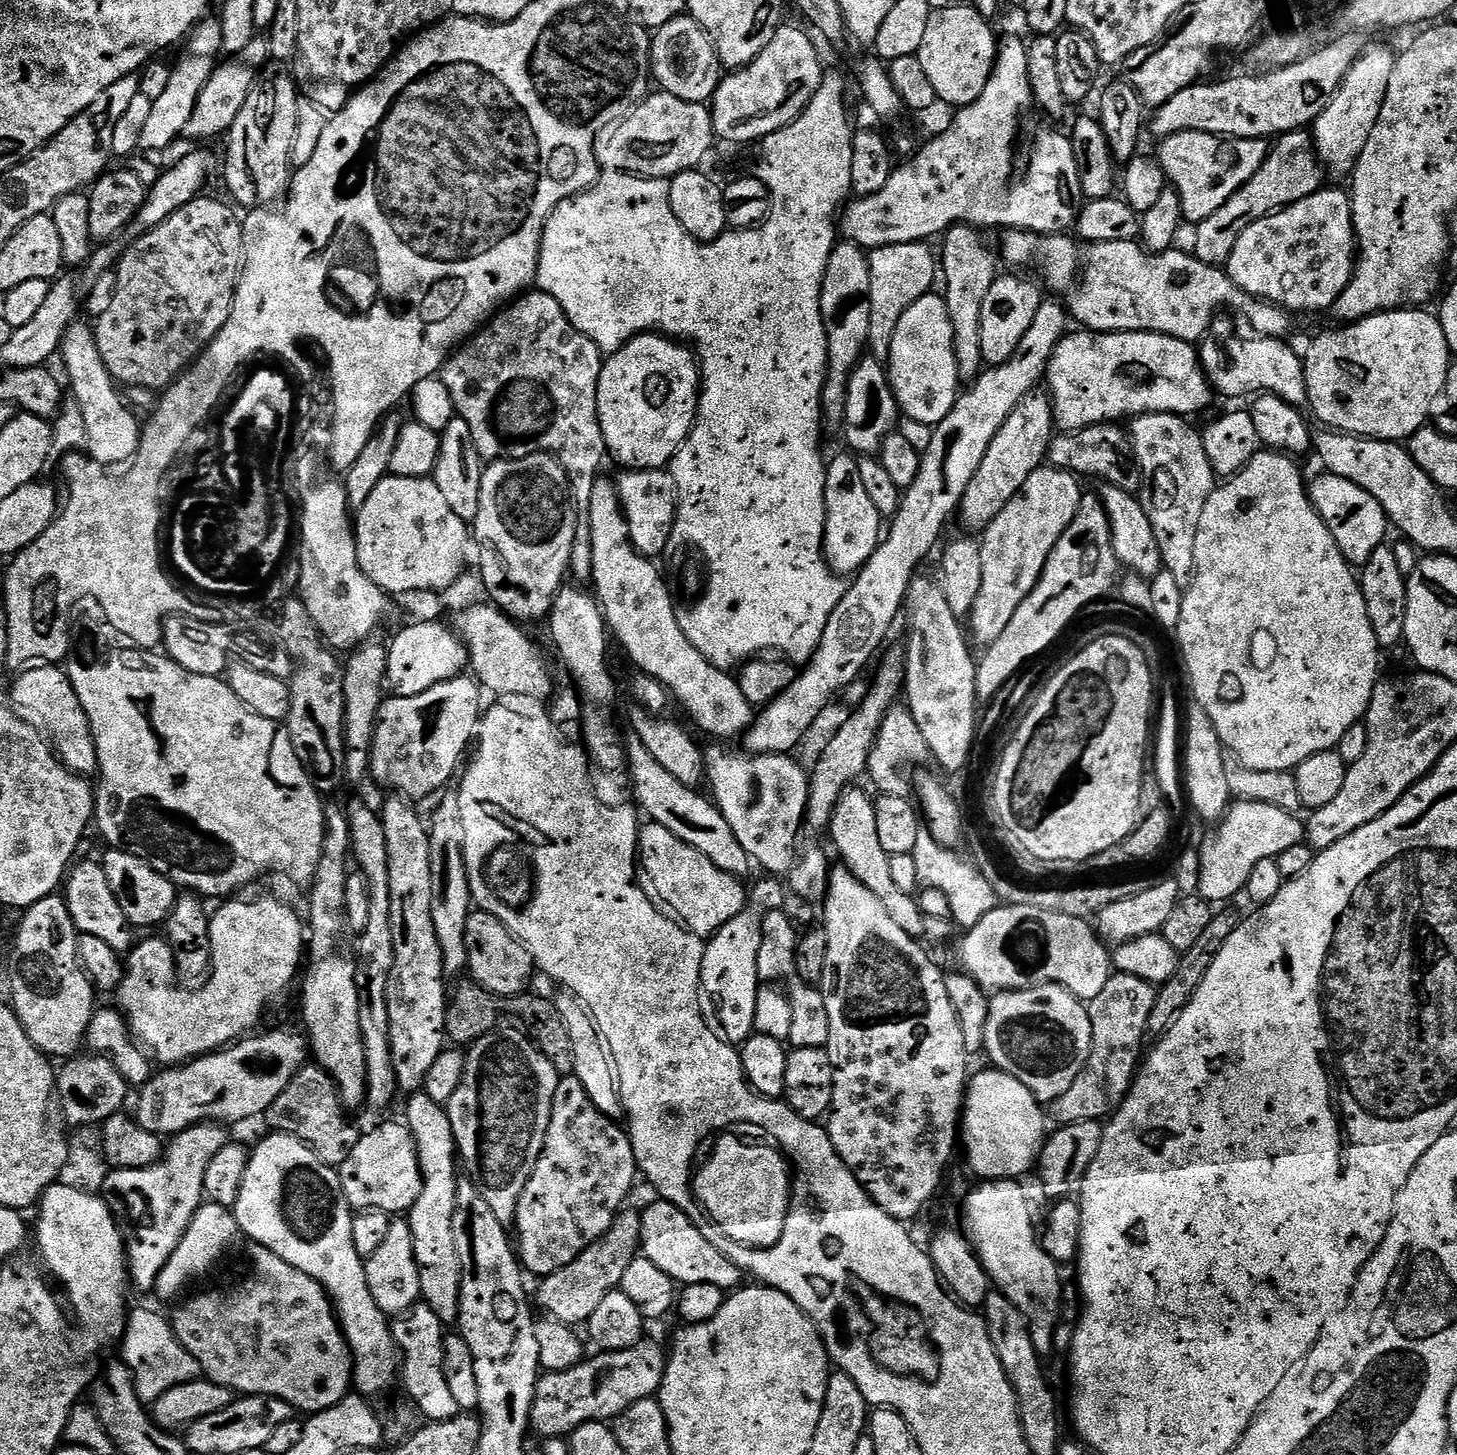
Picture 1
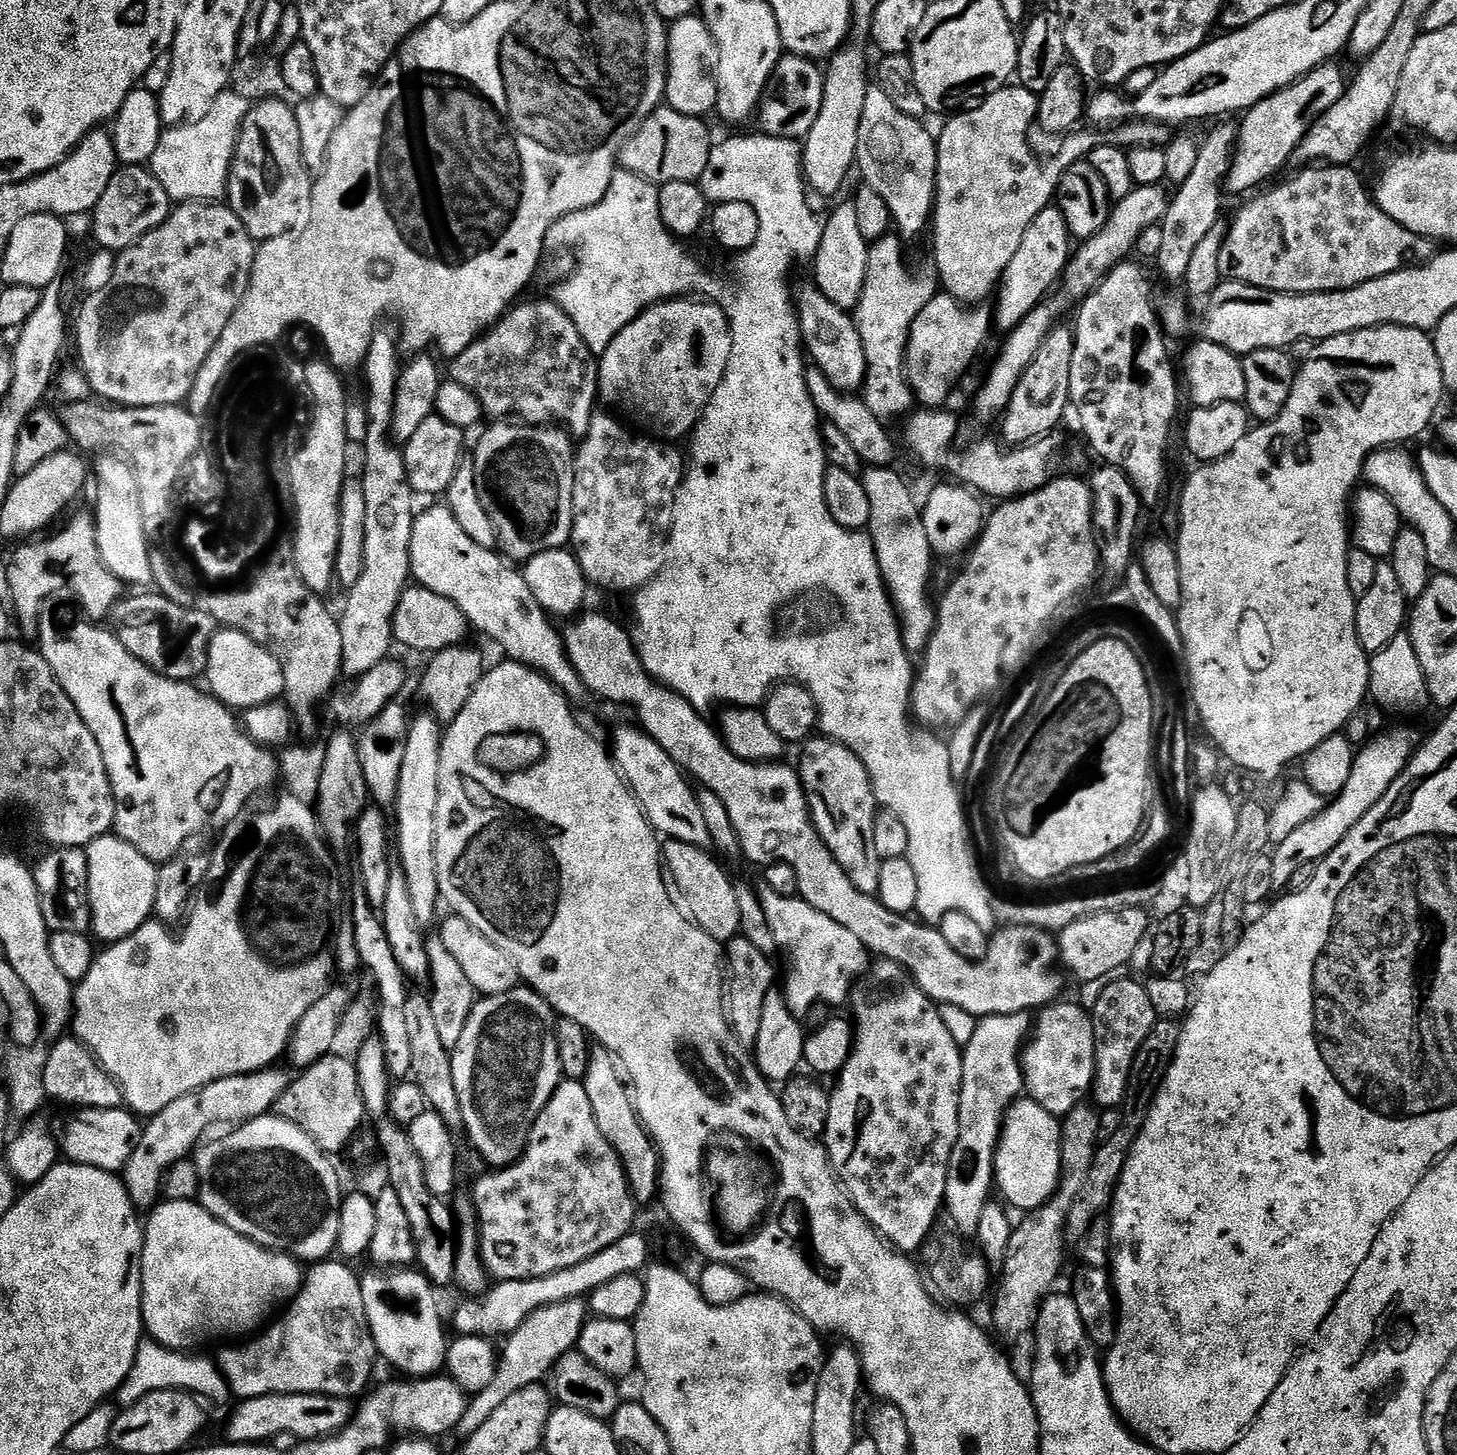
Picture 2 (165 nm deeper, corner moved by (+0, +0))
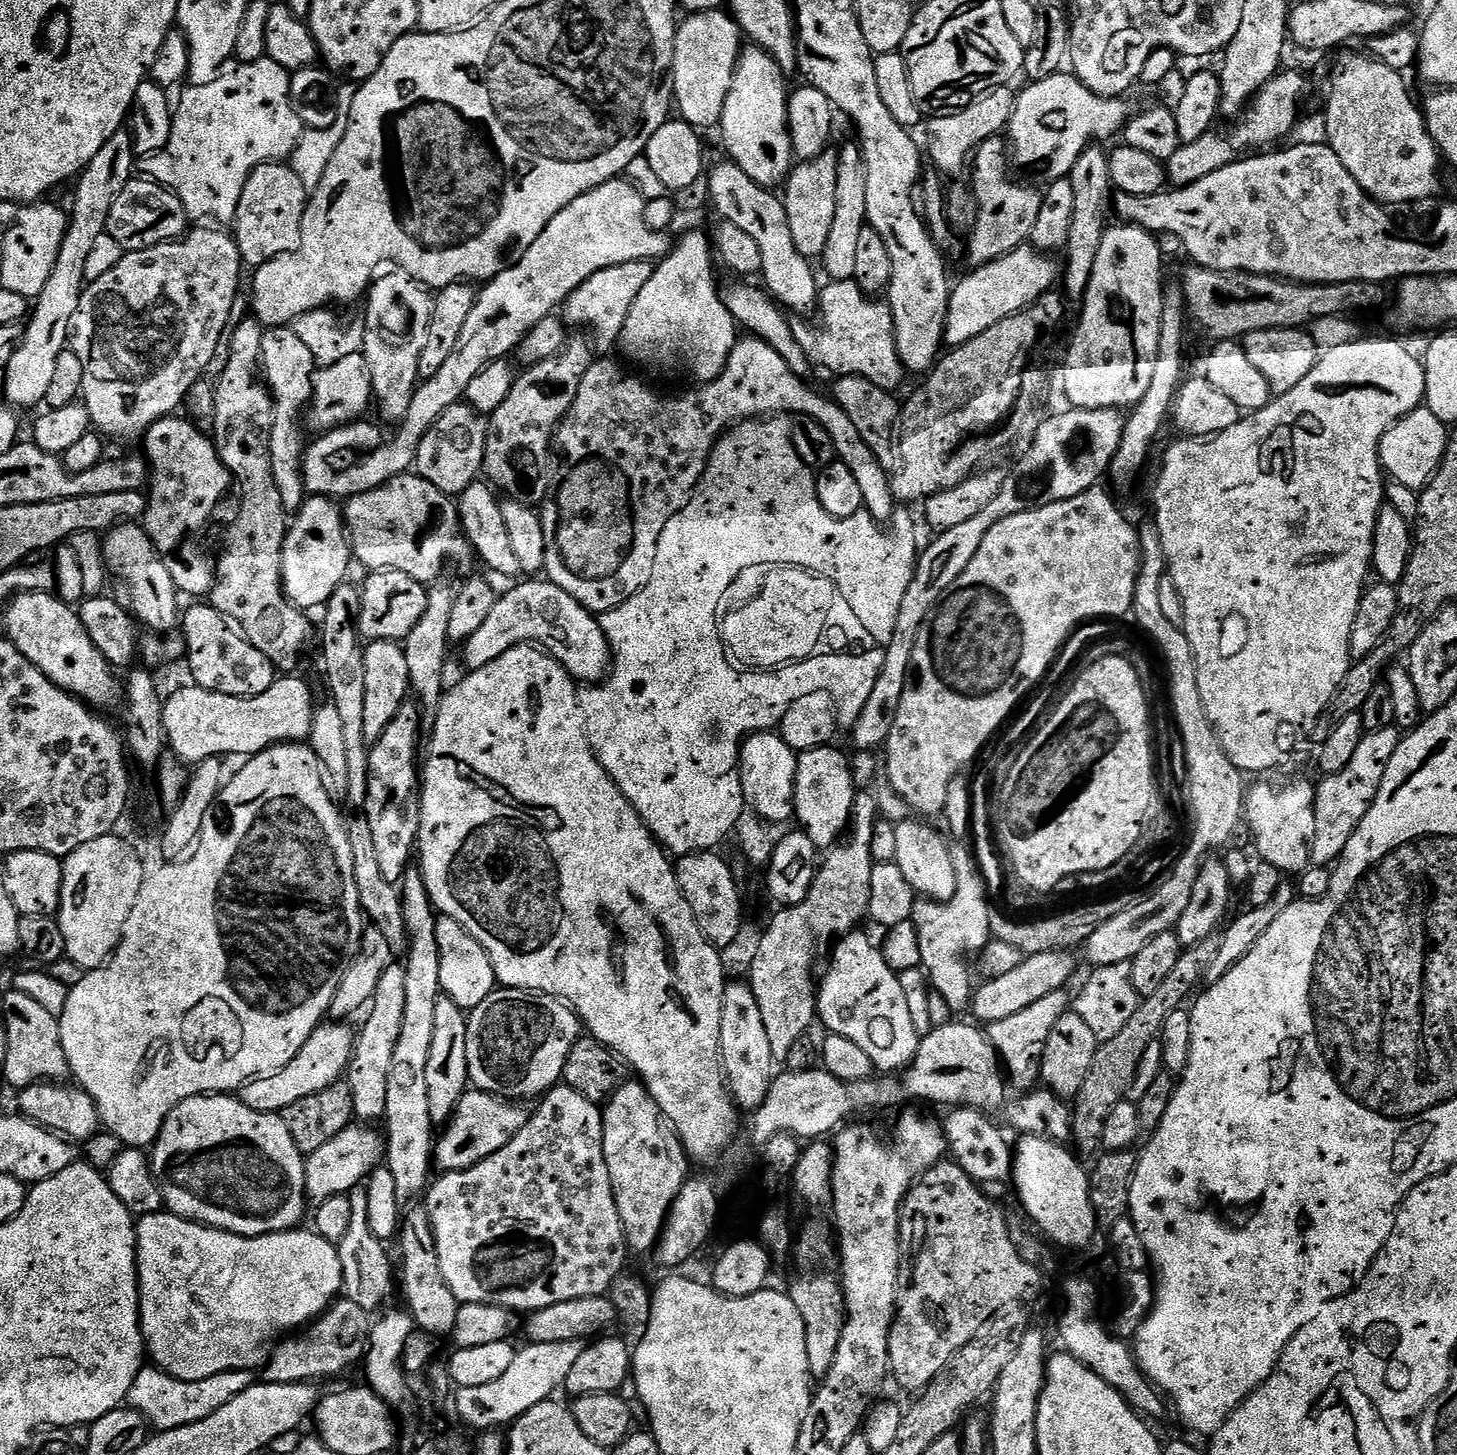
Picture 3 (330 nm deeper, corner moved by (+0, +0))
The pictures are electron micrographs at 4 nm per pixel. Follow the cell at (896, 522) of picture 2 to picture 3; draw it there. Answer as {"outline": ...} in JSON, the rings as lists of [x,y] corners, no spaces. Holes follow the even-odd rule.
{"outline":[[[751,334],[737,339],[736,344],[732,347],[731,354],[728,355],[728,361],[722,370],[722,374],[718,378],[701,383],[699,386],[692,386],[696,388],[682,393],[680,397],[663,396],[662,393],[655,392],[650,385],[643,384],[636,376],[631,376],[623,368],[623,366],[625,367],[623,363],[620,363],[621,365],[615,364],[614,361],[608,359],[612,358],[593,359],[590,370],[586,370],[586,374],[582,378],[582,386],[578,386],[578,398],[574,398],[570,410],[564,415],[563,420],[560,421],[560,427],[556,429],[554,452],[555,455],[558,454],[564,459],[564,464],[568,467],[568,473],[565,474],[564,481],[557,488],[555,485],[554,494],[549,495],[538,512],[540,524],[544,527],[544,537],[546,538],[544,572],[547,579],[558,586],[562,586],[562,590],[566,590],[566,594],[570,594],[570,598],[578,598],[578,602],[582,602],[582,606],[586,606],[586,610],[590,610],[593,614],[603,614],[614,610],[618,606],[622,606],[622,602],[626,602],[634,594],[638,594],[638,590],[642,590],[642,586],[646,586],[646,582],[650,582],[650,574],[654,574],[654,554],[658,550],[658,522],[669,520],[679,508],[685,508],[688,505],[689,498],[692,497],[692,493],[696,491],[697,484],[700,483],[702,469],[707,464],[708,457],[712,454],[712,449],[716,447],[716,441],[733,424],[739,424],[741,420],[771,418],[777,414],[789,414],[788,412],[797,412],[795,414],[797,417],[816,420],[830,434],[839,463],[850,466],[850,474],[854,474],[854,479],[857,480],[858,486],[862,490],[866,511],[877,522],[885,522],[884,520],[891,518],[892,511],[898,508],[898,501],[892,497],[892,482],[889,473],[887,471],[884,473],[885,465],[866,446],[866,442],[862,442],[862,434],[858,434],[858,430],[854,427],[854,422],[847,417],[846,410],[842,410],[842,406],[838,406],[835,400],[827,395],[824,395],[825,397],[819,396],[807,384],[809,381],[797,376],[794,370],[790,370],[790,366],[782,358],[782,354],[778,354],[778,350],[771,348],[765,340],[758,340]]]}

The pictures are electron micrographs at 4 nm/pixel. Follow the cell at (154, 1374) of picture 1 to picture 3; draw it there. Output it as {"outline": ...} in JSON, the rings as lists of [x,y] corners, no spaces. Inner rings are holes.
{"outline":[[[159,1366],[141,1367],[138,1378],[134,1378],[134,1386],[130,1386],[127,1407],[143,1414],[153,1429],[165,1432],[178,1426],[190,1426],[190,1422],[202,1422],[202,1418],[214,1414],[214,1410],[226,1406],[230,1398],[242,1394],[254,1382],[249,1369],[239,1368],[233,1372],[214,1374],[210,1378],[202,1378],[198,1382],[186,1382]]]}

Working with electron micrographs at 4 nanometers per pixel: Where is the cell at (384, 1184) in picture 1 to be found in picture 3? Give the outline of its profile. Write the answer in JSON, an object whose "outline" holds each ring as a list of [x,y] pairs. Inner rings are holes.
{"outline":[[[469,1090],[465,1092],[463,1098],[458,1102],[456,1113],[448,1121],[444,1132],[439,1133],[434,1144],[434,1164],[441,1173],[461,1172],[467,1168],[472,1168],[479,1160],[490,1158],[506,1142],[513,1140],[526,1126],[530,1115],[529,1109],[519,1103],[505,1100],[502,1096],[495,1096],[489,1092],[479,1090]]]}

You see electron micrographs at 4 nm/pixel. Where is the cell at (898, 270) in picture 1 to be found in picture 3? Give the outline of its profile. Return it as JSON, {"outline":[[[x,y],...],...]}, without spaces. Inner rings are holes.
{"outline":[[[855,279],[829,281],[826,286],[818,294],[818,313],[824,328],[804,318],[790,322],[795,341],[809,363],[830,370],[837,377],[860,376],[882,389],[898,391],[906,369],[897,352],[896,331],[888,304],[862,292]]]}

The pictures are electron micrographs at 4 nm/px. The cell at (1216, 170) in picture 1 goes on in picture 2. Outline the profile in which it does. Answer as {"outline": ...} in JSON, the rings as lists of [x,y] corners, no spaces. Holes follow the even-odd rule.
{"outline":[[[1329,62],[1310,71],[1291,86],[1283,88],[1256,103],[1243,115],[1239,123],[1232,163],[1225,178],[1225,191],[1242,194],[1272,177],[1284,164],[1291,161],[1298,142],[1309,132],[1310,126],[1338,102],[1347,88],[1346,76]]]}

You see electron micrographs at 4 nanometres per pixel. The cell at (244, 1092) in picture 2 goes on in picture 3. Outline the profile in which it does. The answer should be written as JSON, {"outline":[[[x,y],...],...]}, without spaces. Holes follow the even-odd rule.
{"outline":[[[324,1022],[310,1034],[306,1046],[294,1054],[294,1058],[278,1074],[260,1076],[250,1080],[238,1089],[238,1099],[250,1110],[259,1112],[283,1113],[286,1106],[298,1102],[309,1094],[324,1090],[326,1086],[337,1083],[348,1071],[348,1063],[352,1060],[354,1047],[354,1032],[348,1029],[344,1022]]]}

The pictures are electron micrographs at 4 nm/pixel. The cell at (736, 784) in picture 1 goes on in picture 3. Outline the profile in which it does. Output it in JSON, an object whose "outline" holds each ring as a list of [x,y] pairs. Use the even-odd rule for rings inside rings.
{"outline":[[[524,578],[516,583],[520,582],[521,584],[514,585],[505,596],[503,593],[496,599],[494,610],[490,610],[486,622],[482,622],[482,626],[478,626],[478,630],[474,630],[474,634],[470,634],[470,638],[463,641],[465,669],[468,672],[482,670],[482,666],[490,666],[490,662],[506,654],[506,650],[517,648],[519,644],[526,644],[553,656],[577,682],[585,680],[585,685],[592,686],[603,681],[612,662],[612,647],[608,645],[599,619],[590,610],[586,610],[586,606],[582,606],[578,598],[570,598],[570,594],[562,590],[562,586],[552,583],[547,578]]]}

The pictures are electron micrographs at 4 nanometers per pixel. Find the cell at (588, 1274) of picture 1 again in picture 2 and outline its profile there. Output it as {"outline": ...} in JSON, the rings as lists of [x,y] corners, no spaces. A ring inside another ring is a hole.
{"outline":[[[584,1298],[556,1302],[544,1306],[542,1310],[534,1310],[534,1314],[530,1314],[526,1322],[522,1322],[522,1326],[518,1326],[518,1330],[514,1330],[512,1335],[503,1341],[500,1365],[494,1379],[490,1381],[490,1386],[486,1386],[486,1390],[475,1393],[469,1399],[466,1414],[462,1414],[459,1435],[466,1438],[474,1434],[474,1430],[478,1430],[478,1426],[482,1426],[482,1422],[486,1422],[486,1418],[490,1418],[490,1414],[494,1414],[494,1410],[498,1410],[498,1406],[502,1406],[502,1402],[510,1398],[510,1394],[531,1384],[540,1384],[543,1376],[545,1379],[551,1373],[558,1358],[562,1358],[562,1354],[573,1351],[579,1345],[580,1335],[589,1319],[590,1304]]]}

